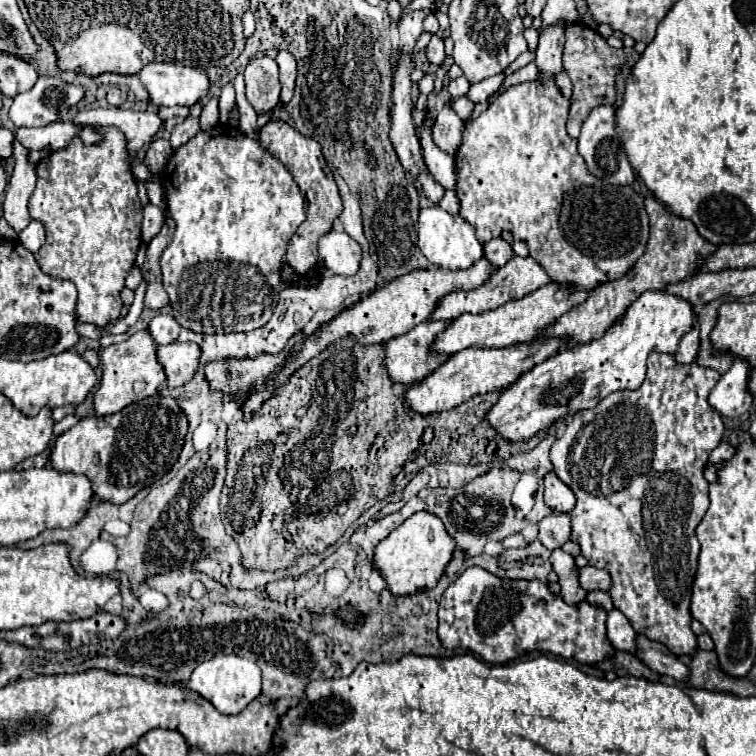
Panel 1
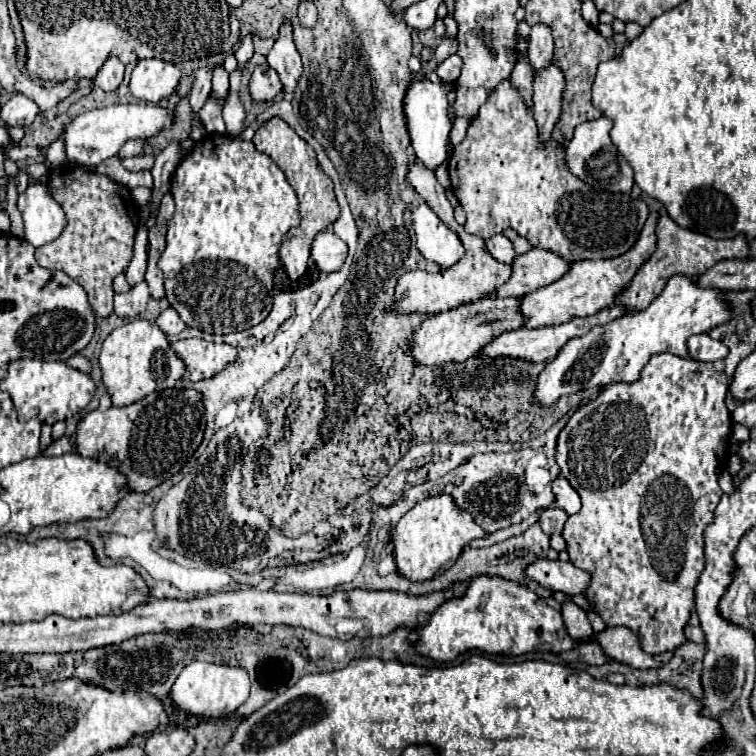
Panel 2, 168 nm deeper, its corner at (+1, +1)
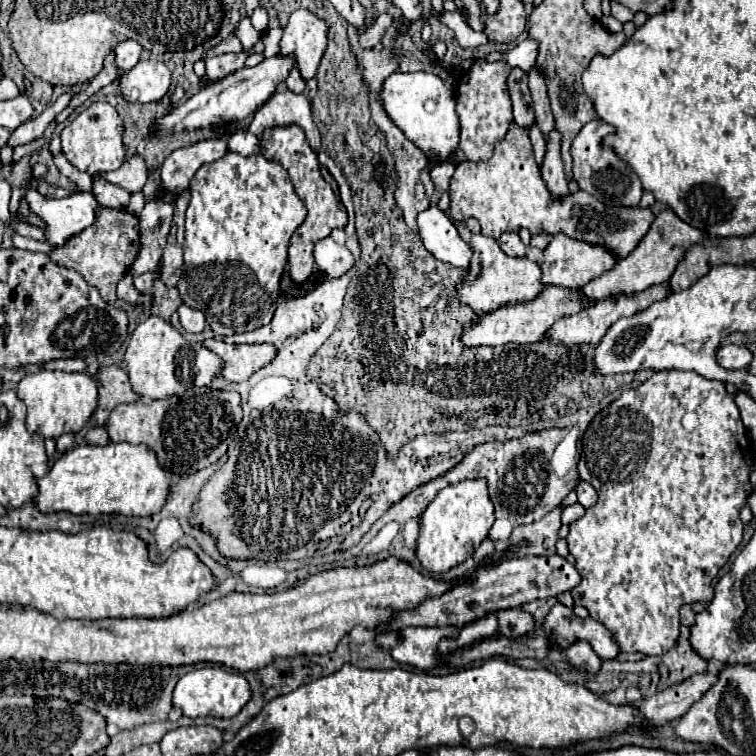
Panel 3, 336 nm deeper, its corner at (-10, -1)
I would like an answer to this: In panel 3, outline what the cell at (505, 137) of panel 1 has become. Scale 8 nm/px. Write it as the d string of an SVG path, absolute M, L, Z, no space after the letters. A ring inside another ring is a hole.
M511 123L507 137L495 145L491 159L479 163L463 161L455 167L455 175L449 185L449 199L449 215L457 221L475 217L481 223L481 233L487 237L499 239L501 233L519 229L529 229L531 235L565 233L579 241L601 243L617 257L627 257L645 237L655 219L651 209L609 207L585 191L577 191L555 201L541 179L527 129L521 129L515 123Z

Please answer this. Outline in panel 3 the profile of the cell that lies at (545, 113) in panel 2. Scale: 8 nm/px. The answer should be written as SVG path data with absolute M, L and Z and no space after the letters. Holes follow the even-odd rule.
M551 131L545 161L541 165L541 173L543 173L543 181L545 181L551 197L555 197L555 199L565 197L569 193L567 179L565 179L565 173L563 173L563 161L561 161L559 147L561 147L559 131Z

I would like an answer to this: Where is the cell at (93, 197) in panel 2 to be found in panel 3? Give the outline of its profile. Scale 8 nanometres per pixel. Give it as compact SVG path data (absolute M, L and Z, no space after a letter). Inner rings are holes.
M101 207L97 213L97 223L93 227L87 227L79 235L73 235L63 247L55 249L49 257L55 263L59 263L61 267L69 267L69 269L75 269L77 273L81 273L87 279L87 283L97 287L101 297L113 305L117 299L117 295L115 295L117 281L133 265L137 251L139 251L139 245L141 243L139 243L139 221L137 221L137 217L127 213L127 211Z

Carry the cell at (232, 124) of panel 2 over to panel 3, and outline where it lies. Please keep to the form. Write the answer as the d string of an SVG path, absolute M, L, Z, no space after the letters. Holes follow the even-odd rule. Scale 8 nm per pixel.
M271 27L267 31L261 33L261 41L265 45L265 57L273 57L277 55L281 49L279 49L279 41L281 41L281 35L283 35L283 27Z

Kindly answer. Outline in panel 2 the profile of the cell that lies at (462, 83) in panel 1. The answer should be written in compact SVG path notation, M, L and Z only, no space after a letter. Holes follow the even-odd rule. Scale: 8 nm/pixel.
M430 79L412 81L406 91L404 113L406 113L406 121L408 121L412 147L416 151L418 161L422 161L428 169L436 169L448 157L448 151L446 151L446 139L450 133L450 119L446 115L448 91L450 91L450 83L434 83Z

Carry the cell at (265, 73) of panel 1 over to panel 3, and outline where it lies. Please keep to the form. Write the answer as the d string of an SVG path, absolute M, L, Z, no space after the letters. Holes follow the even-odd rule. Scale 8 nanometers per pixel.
M293 69L293 71L289 73L285 85L287 85L287 89L291 89L293 93L305 93L305 87L307 87L307 83L303 81L303 77L301 77L301 73L299 73L297 69Z

